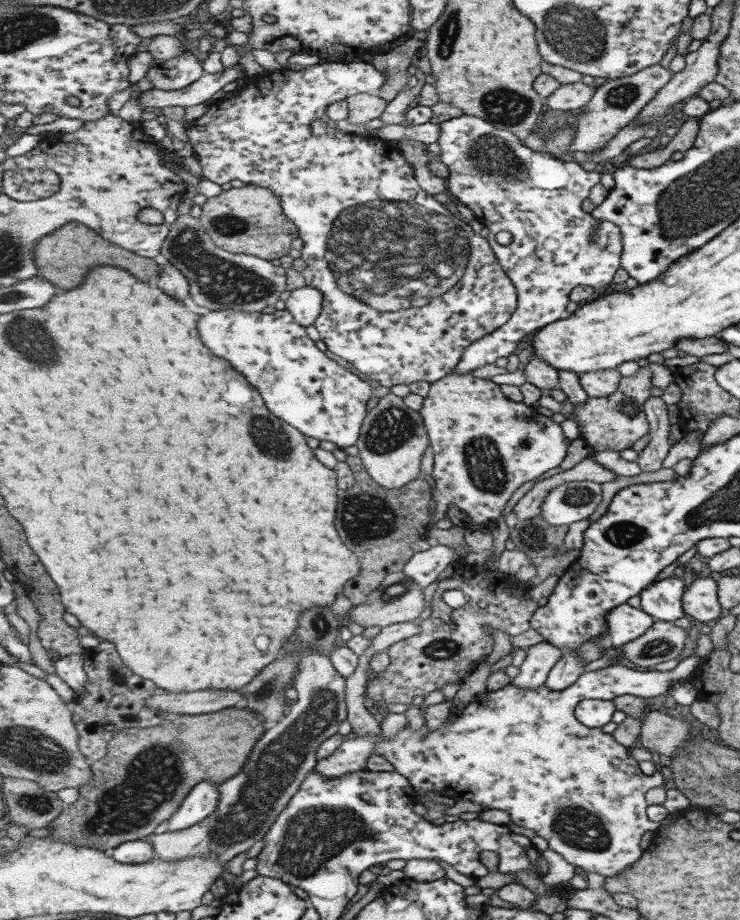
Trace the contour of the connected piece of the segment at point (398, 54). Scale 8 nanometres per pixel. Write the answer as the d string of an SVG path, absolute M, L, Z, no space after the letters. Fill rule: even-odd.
M430 28L428 30L417 30L411 33L409 39L402 43L401 47L396 46L393 50L387 53L379 53L373 57L371 62L386 74L387 84L378 91L376 94L385 99L387 103L391 103L407 86L407 81L410 76L407 74L407 68L411 66L411 57L415 56L417 52L428 44L428 36Z

